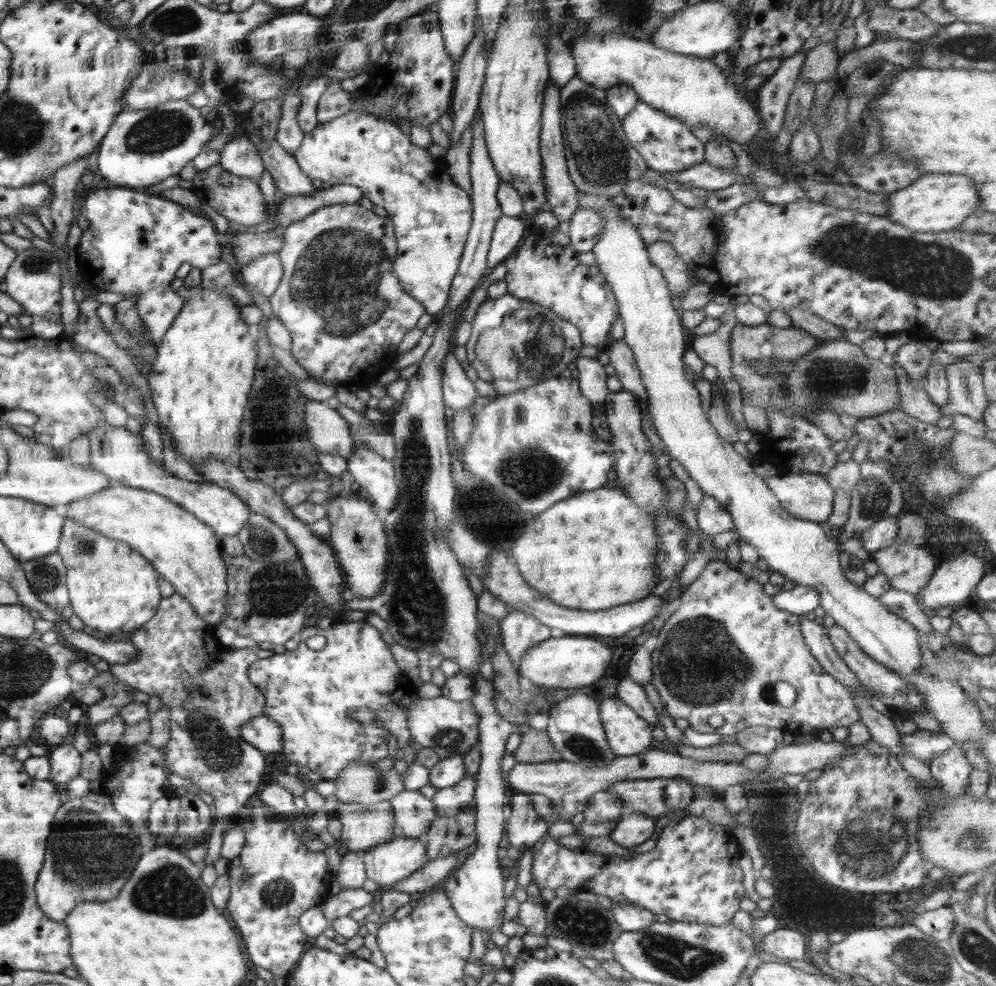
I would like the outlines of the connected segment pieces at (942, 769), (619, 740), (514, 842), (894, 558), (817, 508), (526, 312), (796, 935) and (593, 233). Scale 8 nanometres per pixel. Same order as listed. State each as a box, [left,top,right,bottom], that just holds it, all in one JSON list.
[[929,745,973,798],[600,697,653,756],[503,791,548,852],[869,539,936,595],[766,473,834,522],[465,292,582,395],[760,928,808,960],[568,208,604,252]]

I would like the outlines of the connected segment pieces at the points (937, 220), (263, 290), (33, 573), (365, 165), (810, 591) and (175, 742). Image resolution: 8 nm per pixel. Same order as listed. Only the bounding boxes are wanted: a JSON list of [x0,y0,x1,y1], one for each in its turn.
[[888,173,980,232],[240,254,283,296],[21,551,68,610],[293,111,473,315],[772,585,820,616],[108,592,274,822]]

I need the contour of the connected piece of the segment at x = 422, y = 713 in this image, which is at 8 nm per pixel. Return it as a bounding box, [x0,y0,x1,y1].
[406,695,480,760]

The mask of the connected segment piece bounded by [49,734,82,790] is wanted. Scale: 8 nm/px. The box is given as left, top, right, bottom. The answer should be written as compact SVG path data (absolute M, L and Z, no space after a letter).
M71 734L66 738L64 743L57 746L52 753L50 753L50 760L52 761L52 773L49 780L64 786L70 782L74 777L80 776L81 771L81 753L73 746Z

